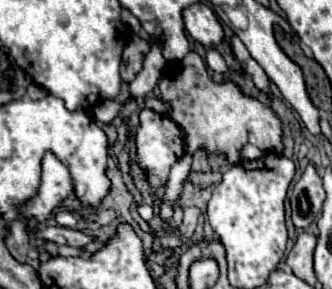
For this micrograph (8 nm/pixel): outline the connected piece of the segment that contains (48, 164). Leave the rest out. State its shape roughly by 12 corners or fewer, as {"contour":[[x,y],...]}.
{"contour":[[48,152],[24,216],[44,222],[72,194],[68,168]]}

